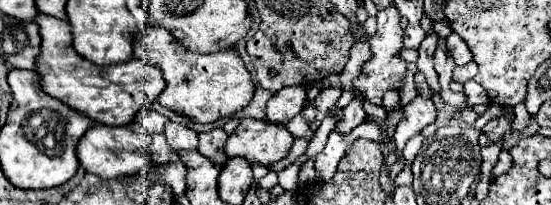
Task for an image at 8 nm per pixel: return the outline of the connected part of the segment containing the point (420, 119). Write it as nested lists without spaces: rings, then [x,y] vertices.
[[[417,96],[413,102],[403,106],[403,118],[397,124],[395,134],[393,134],[393,140],[397,144],[398,158],[396,163],[390,167],[391,180],[395,180],[405,165],[403,149],[407,140],[411,140],[415,134],[419,134],[423,126],[433,124],[433,122],[435,122],[435,106],[433,106],[431,100],[425,100],[425,98]]]

